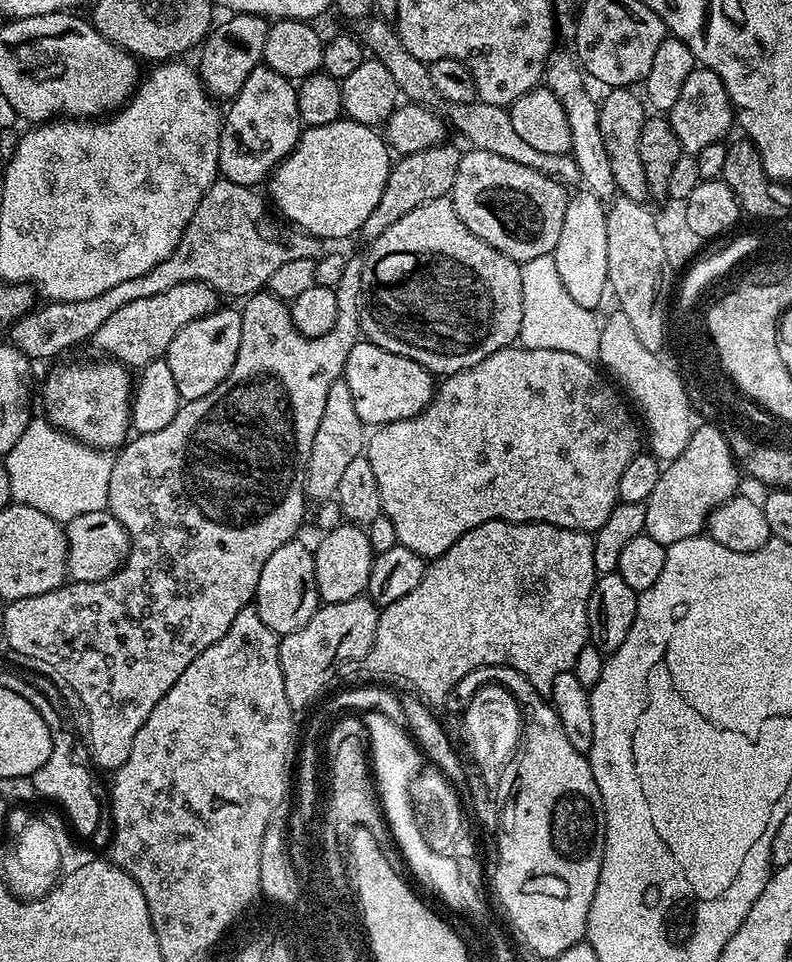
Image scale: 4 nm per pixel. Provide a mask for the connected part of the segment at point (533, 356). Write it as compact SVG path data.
M509 346L490 354L490 358L482 358L482 362L466 370L443 377L435 389L431 402L414 418L379 425L373 431L376 433L373 436L371 433L367 437L366 455L374 474L378 477L378 494L382 494L382 515L390 518L390 522L394 522L397 544L414 550L414 554L419 556L435 558L450 550L450 546L454 546L454 542L458 542L462 534L474 530L474 526L482 526L482 522L491 520L505 520L515 524L553 524L559 528L589 534L599 530L602 522L610 518L610 510L614 510L614 506L620 500L619 478L626 470L626 466L629 466L631 460L641 451L642 432L638 424L636 429L636 424L632 421L633 413L622 399L621 393L601 375L598 368L596 373L595 367L597 368L597 365L593 361L578 358L578 354L566 354L566 350Z

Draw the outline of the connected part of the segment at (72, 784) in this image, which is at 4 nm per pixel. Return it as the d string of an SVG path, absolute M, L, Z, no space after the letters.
M45 691L40 693L40 708L36 710L50 731L51 752L50 758L30 777L32 784L39 797L43 798L44 796L59 802L65 810L63 813L67 816L71 827L74 830L76 828L77 832L84 838L90 838L94 830L97 829L99 814L102 810L101 802L96 800L92 793L94 778L90 776L86 767L74 760L74 740L71 734L66 731L57 708Z

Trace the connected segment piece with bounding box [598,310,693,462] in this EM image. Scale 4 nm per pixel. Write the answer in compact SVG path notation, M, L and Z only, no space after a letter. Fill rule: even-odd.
M613 310L608 317L603 317L598 350L600 351L598 360L602 368L602 363L604 363L603 371L623 389L626 396L626 391L628 391L627 399L631 401L634 408L634 403L636 403L637 413L640 411L644 415L646 444L647 447L649 444L651 454L660 462L678 458L678 454L686 450L686 442L690 442L691 437L686 429L693 420L686 414L686 399L678 390L678 382L675 378L670 378L670 373L664 369L665 357L646 350L646 346L642 346L638 333L634 331L634 326L630 323L630 318L626 318L626 314L619 310Z

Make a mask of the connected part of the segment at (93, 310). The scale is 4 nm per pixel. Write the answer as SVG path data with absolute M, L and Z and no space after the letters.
M216 179L206 194L202 194L176 249L161 264L154 266L154 270L145 276L118 282L118 286L110 286L110 290L94 298L82 298L82 302L54 300L45 303L45 308L37 307L12 325L11 345L32 362L48 360L83 340L91 341L102 322L106 322L110 314L122 310L122 306L138 298L150 298L150 294L162 294L162 290L170 286L200 280L215 288L217 293L247 298L267 285L270 274L274 274L278 266L294 262L294 258L316 260L322 252L321 241L273 214L265 197L256 192L259 191L255 187L246 184Z

